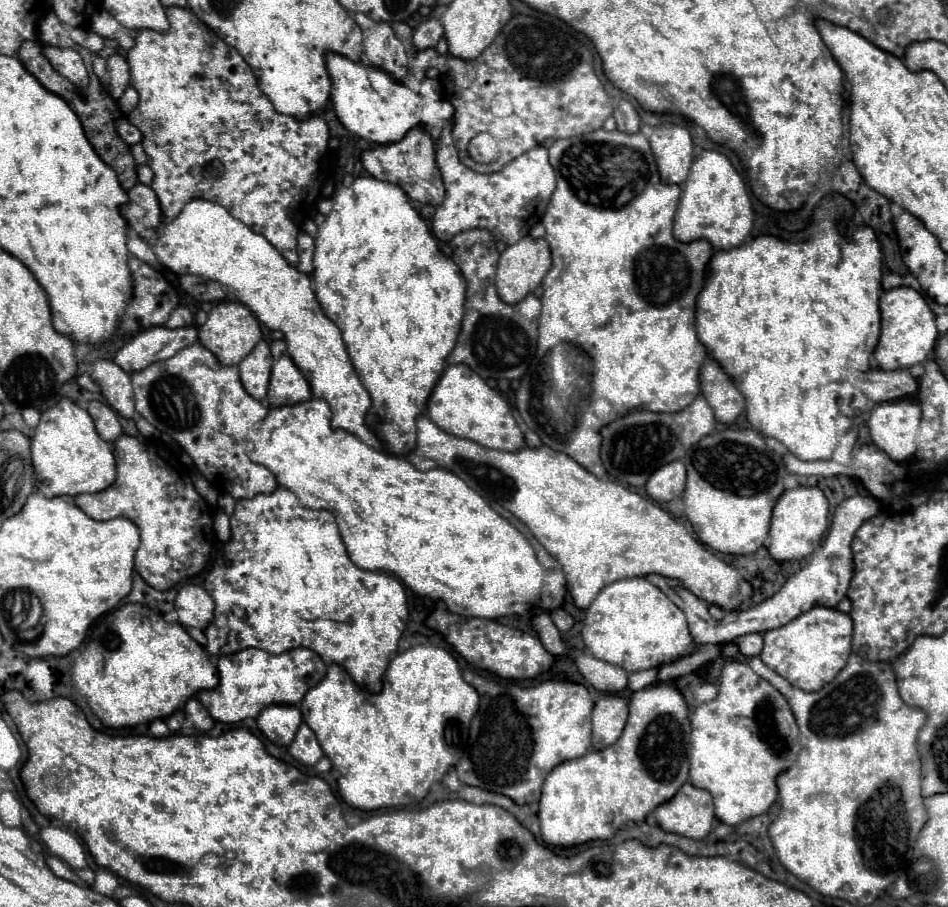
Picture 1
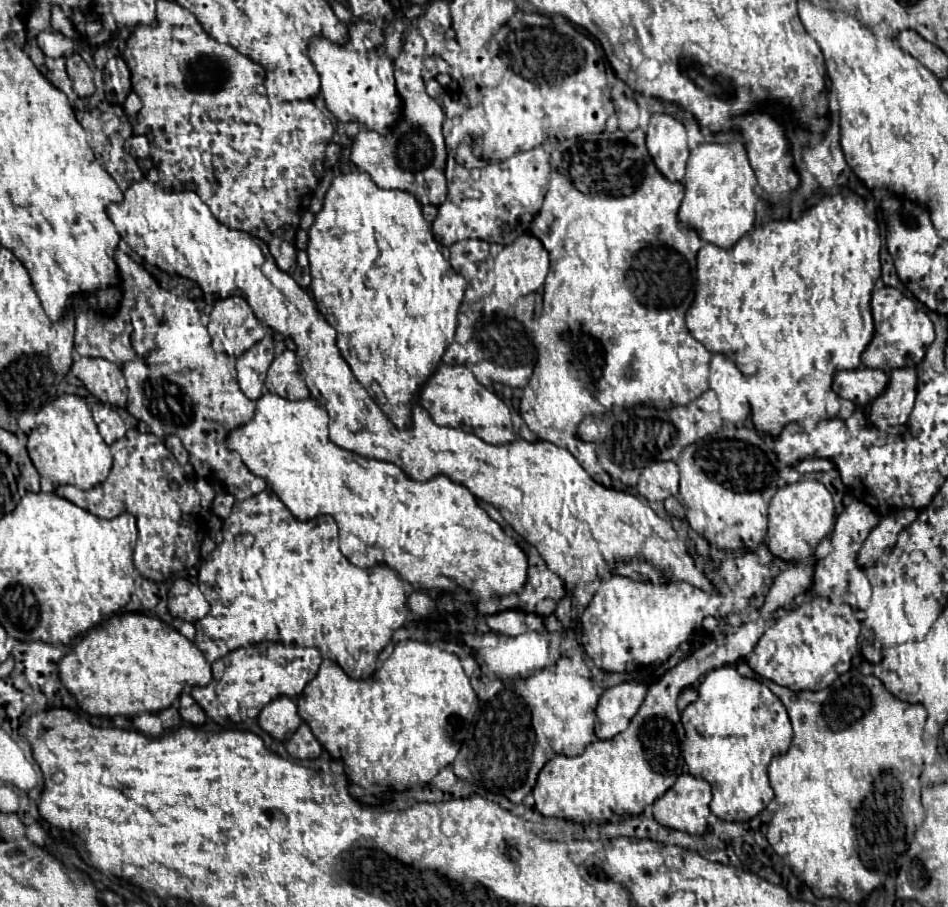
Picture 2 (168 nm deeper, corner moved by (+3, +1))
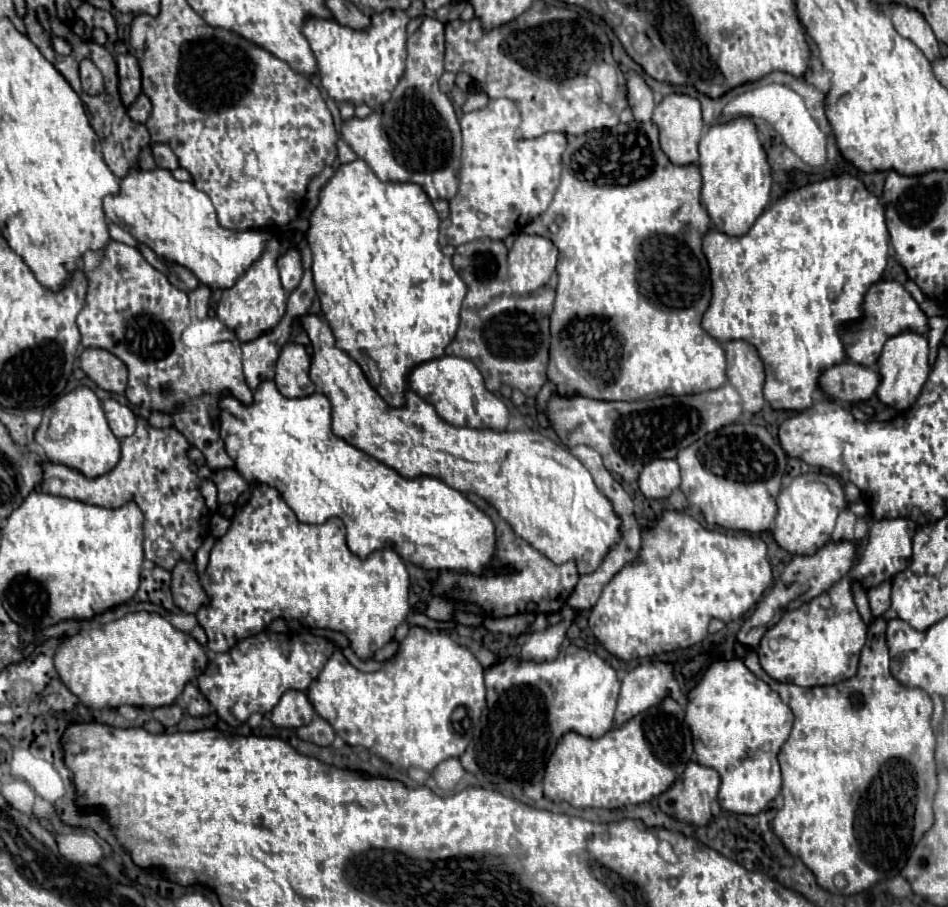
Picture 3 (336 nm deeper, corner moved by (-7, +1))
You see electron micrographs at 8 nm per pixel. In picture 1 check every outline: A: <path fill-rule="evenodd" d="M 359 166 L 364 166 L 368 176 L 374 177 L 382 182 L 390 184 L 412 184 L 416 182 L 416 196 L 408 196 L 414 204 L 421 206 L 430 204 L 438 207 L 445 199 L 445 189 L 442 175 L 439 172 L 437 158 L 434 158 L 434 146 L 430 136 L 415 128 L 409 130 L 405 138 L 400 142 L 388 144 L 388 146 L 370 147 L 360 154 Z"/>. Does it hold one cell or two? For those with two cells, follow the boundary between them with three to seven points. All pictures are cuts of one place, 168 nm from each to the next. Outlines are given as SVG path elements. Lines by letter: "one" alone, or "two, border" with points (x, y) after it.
A: one

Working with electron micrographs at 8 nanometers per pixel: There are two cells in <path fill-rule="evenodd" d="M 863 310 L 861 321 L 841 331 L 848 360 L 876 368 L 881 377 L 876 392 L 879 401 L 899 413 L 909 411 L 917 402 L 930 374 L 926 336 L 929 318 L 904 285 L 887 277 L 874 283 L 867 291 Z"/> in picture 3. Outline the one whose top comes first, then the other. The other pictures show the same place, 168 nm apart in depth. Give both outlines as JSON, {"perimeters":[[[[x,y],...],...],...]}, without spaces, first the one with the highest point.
{"perimeters":[[[[882,278],[865,294],[863,303],[864,315],[861,321],[848,325],[841,331],[843,342],[850,362],[861,364],[865,367],[876,368],[877,362],[883,352],[883,346],[889,337],[899,335],[901,332],[911,331],[926,335],[929,331],[929,318],[922,311],[920,303],[911,297],[911,293],[898,281]]],[[[905,331],[889,337],[883,346],[883,352],[876,367],[881,377],[876,395],[881,403],[893,407],[899,413],[909,411],[915,405],[930,374],[928,353],[929,346],[926,335]]]]}

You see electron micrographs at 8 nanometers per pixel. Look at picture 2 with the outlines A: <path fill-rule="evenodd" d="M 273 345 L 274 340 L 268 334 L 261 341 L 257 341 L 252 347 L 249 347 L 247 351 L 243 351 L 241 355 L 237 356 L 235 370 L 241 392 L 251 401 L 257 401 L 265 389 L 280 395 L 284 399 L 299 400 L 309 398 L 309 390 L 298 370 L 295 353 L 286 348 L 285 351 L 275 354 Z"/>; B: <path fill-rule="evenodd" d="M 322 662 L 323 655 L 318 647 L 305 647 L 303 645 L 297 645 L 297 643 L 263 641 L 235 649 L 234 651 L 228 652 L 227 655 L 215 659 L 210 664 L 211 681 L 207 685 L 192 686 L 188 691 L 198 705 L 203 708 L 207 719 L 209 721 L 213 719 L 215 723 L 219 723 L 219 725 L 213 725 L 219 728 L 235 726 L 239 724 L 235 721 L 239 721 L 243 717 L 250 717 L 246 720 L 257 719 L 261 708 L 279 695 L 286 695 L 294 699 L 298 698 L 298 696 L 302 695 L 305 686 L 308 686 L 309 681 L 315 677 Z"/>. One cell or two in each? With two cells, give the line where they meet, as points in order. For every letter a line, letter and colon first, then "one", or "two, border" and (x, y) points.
A: two, border (274, 353), (262, 377), (265, 388)
B: one

